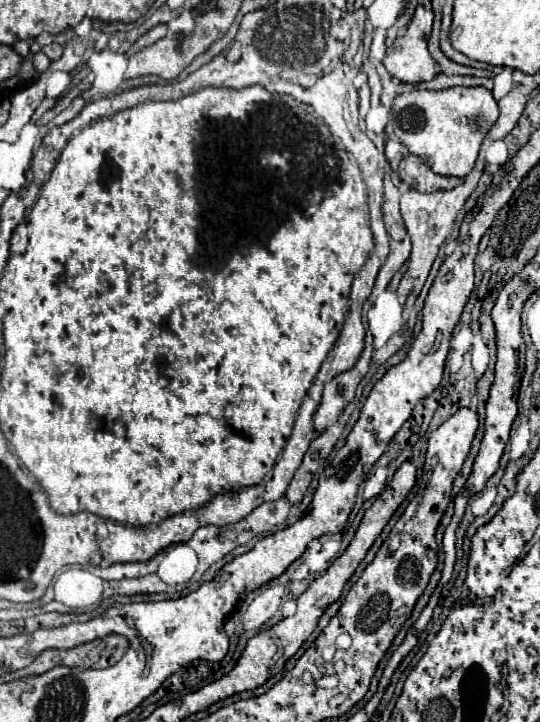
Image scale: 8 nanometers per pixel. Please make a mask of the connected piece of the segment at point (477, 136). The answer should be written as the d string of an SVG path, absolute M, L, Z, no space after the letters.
M483 86L445 90L411 90L393 100L391 122L397 138L441 176L465 178L477 160L479 146L499 116L493 94Z

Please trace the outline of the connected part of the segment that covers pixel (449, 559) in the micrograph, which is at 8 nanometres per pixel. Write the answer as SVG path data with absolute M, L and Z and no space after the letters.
M445 530L445 534L443 534L443 550L445 550L445 566L443 566L441 584L445 584L445 580L453 572L453 564L455 564L455 532L453 530Z

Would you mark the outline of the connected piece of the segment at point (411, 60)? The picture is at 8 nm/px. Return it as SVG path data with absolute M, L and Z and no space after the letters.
M417 6L405 34L387 48L383 58L383 66L391 76L407 84L419 84L437 76L437 62L427 50L431 24L433 12L425 6Z

